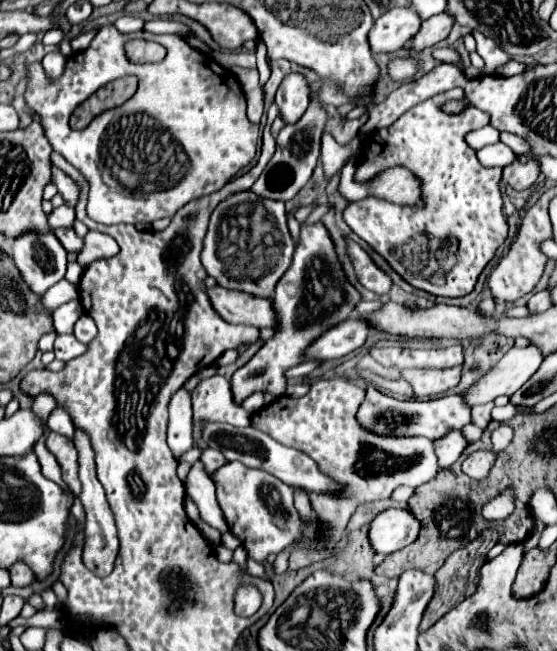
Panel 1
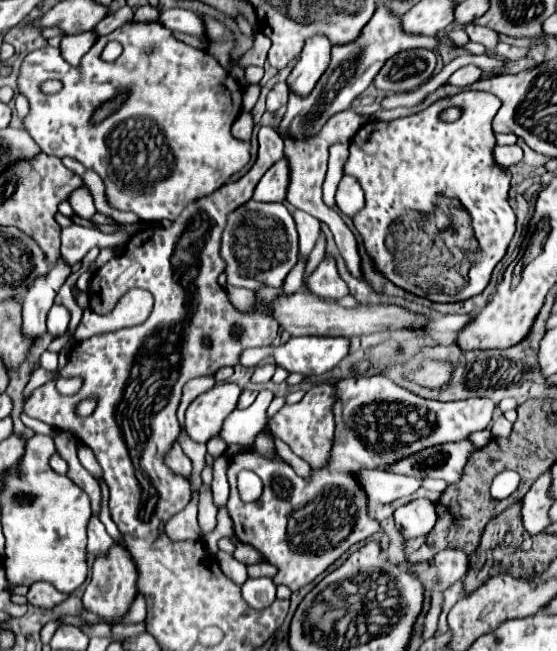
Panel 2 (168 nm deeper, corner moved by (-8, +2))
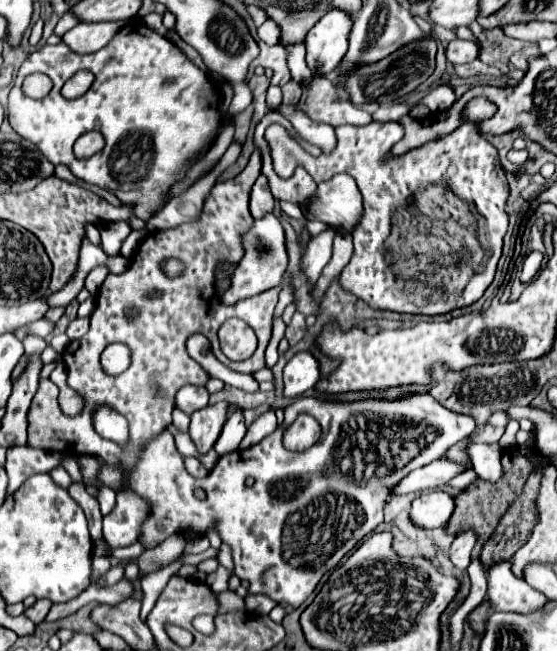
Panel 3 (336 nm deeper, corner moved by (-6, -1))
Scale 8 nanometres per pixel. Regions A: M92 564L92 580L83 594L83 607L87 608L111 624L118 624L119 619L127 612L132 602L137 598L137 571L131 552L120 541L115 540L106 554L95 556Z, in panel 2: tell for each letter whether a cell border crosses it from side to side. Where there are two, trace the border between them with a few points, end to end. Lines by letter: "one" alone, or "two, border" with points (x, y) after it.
A: one

